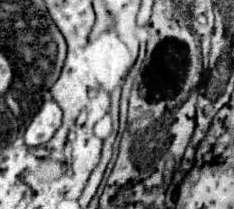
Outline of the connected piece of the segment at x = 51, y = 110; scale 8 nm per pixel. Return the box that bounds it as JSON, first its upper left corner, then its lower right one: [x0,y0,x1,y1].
[25,99,61,147]

